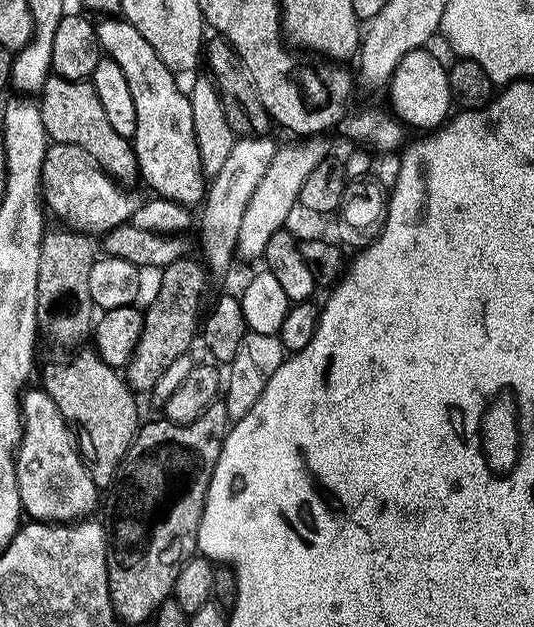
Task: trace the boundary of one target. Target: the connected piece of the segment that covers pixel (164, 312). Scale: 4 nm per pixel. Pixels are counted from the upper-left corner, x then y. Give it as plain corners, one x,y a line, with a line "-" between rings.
192,257
181,258
167,269
160,271
161,287
153,298
149,310
144,311
145,331
139,340
139,348
127,367
127,381
134,391
151,392
163,372
175,364
175,360
186,357
190,353
193,341
198,341
199,331
203,326
203,310
201,314
201,297
205,294
205,278
207,270
200,261
192,262

